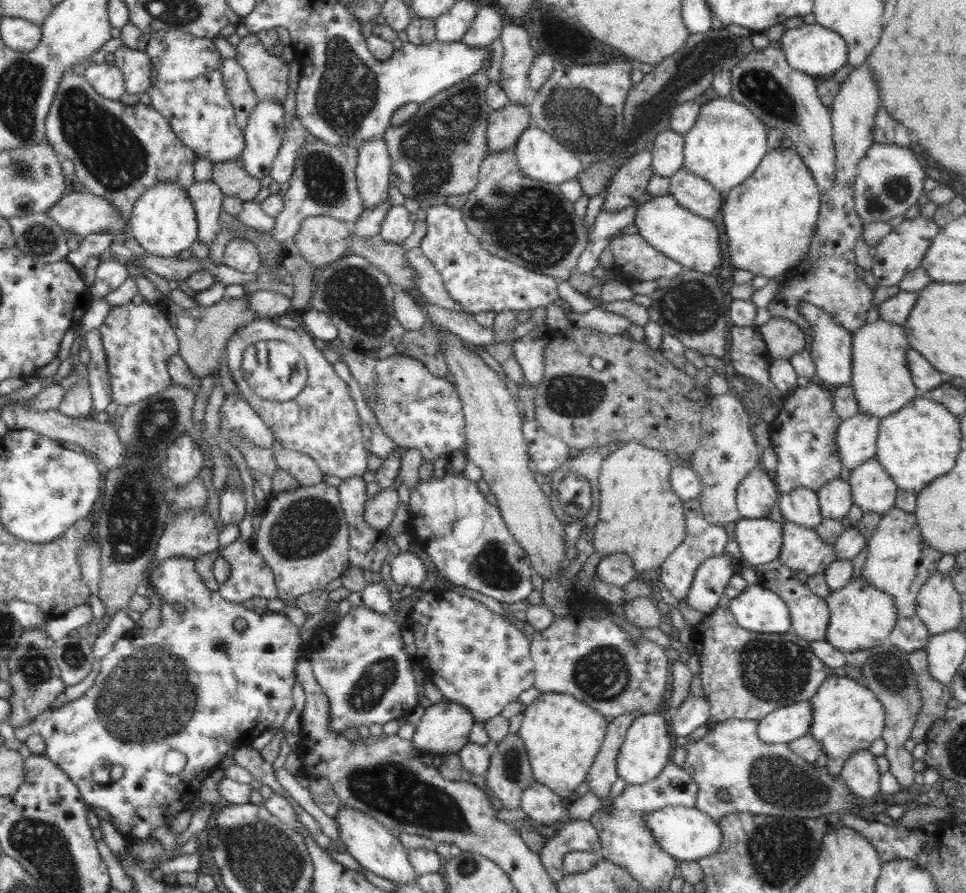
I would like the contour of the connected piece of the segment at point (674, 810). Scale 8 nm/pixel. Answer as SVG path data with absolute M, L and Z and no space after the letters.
M696 806L664 807L644 816L646 827L650 827L656 842L678 861L698 861L706 858L722 846L722 829L718 821L698 810Z

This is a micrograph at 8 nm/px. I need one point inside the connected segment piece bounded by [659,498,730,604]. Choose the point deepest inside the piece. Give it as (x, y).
(703, 540)

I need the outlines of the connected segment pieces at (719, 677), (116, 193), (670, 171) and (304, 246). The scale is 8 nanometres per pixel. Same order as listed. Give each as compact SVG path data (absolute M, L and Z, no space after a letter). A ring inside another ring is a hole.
M719 606L710 615L706 615L699 624L693 626L691 642L695 644L694 654L696 654L700 659L700 667L702 668L699 675L702 681L705 698L709 702L711 718L714 718L714 720L717 720L718 722L723 722L729 719L754 720L760 722L767 715L770 715L770 712L776 710L777 708L787 707L791 704L812 698L818 690L818 687L821 686L824 680L826 680L832 672L818 659L818 656L814 655L814 652L811 652L810 643L808 643L807 640L800 638L792 631L782 634L760 634L760 632L750 632L744 628L741 628L736 623L736 620L729 609L720 608Z
M72 69L64 71L58 83L45 121L45 139L53 145L60 158L74 163L75 174L85 190L110 201L118 207L124 219L130 218L134 203L148 188L160 182L176 182L188 191L195 182L194 165L199 157L175 136L162 114L152 105L124 105L120 101L106 99L94 90L84 75L74 73Z
M666 130L656 136L651 154L655 175L672 177L684 165L684 135Z
M309 216L300 223L293 244L306 262L319 271L353 254L345 244L350 227L350 224L328 216Z

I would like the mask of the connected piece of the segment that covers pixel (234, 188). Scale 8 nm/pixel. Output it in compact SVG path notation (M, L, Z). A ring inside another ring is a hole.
M240 158L214 163L212 182L218 184L224 196L235 196L250 201L258 196L263 187L260 180L247 174Z

